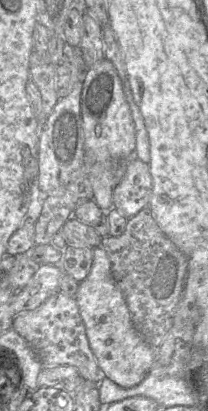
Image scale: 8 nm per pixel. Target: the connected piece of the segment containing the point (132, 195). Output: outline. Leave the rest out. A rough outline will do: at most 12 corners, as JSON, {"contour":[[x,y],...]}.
{"contour":[[132,157],[113,191],[127,219],[148,207],[149,164]]}

